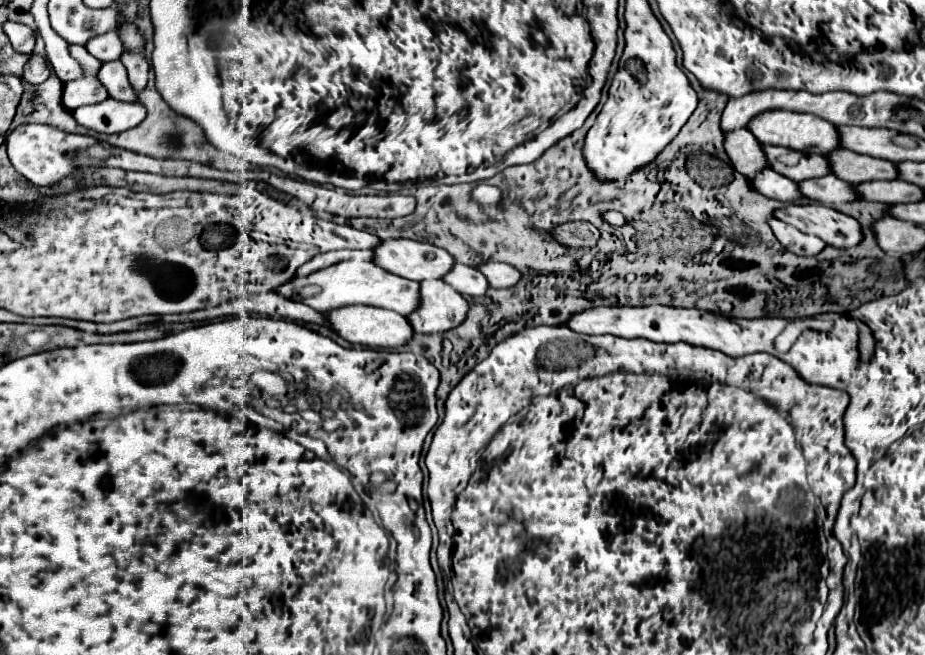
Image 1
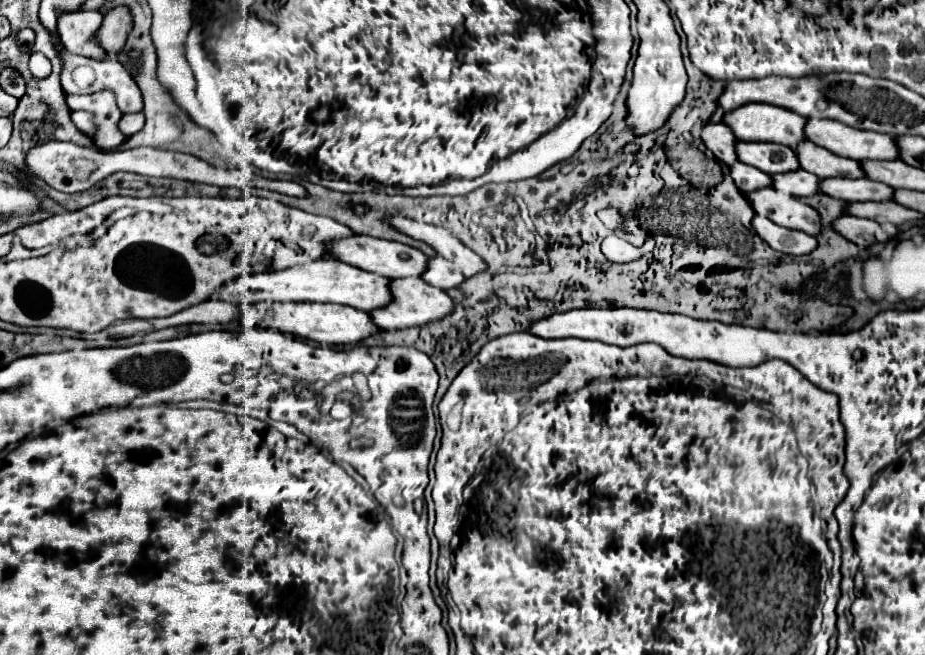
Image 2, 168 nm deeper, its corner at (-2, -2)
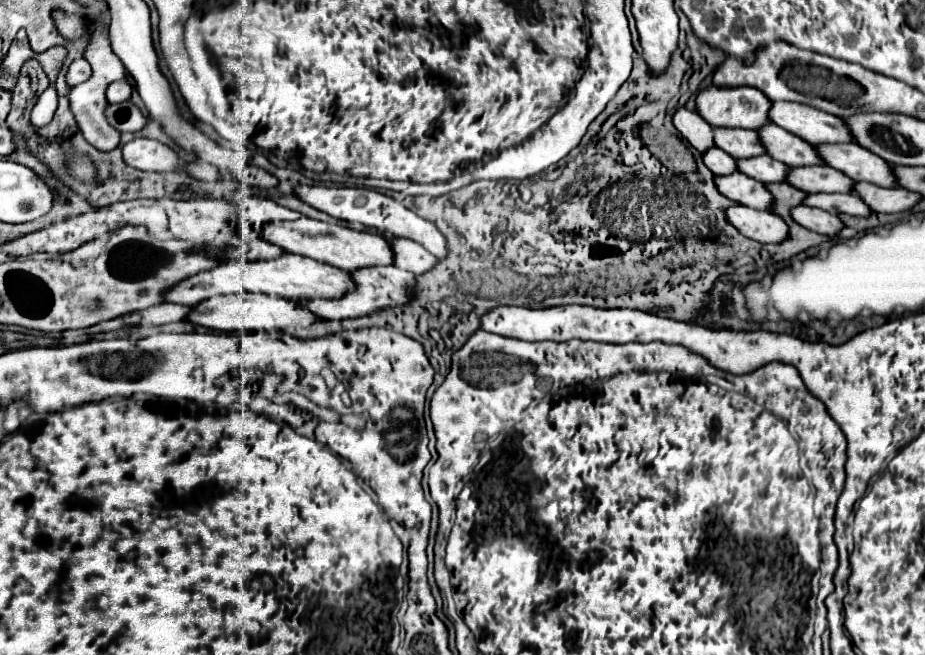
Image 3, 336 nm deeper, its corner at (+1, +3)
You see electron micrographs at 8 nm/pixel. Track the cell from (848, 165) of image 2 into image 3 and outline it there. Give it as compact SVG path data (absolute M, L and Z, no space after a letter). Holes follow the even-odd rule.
M770 123L768 127L760 127L758 133L760 133L760 143L768 147L766 155L772 155L772 159L780 163L788 163L792 167L822 165L820 157L816 155L816 149L810 143L784 131L782 127Z

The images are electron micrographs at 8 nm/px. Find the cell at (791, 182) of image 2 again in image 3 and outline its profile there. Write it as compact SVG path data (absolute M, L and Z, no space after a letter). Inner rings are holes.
M758 155L752 159L736 159L736 167L740 173L756 179L760 183L776 183L776 181L784 181L784 175L788 171L788 165L774 161L768 155Z

